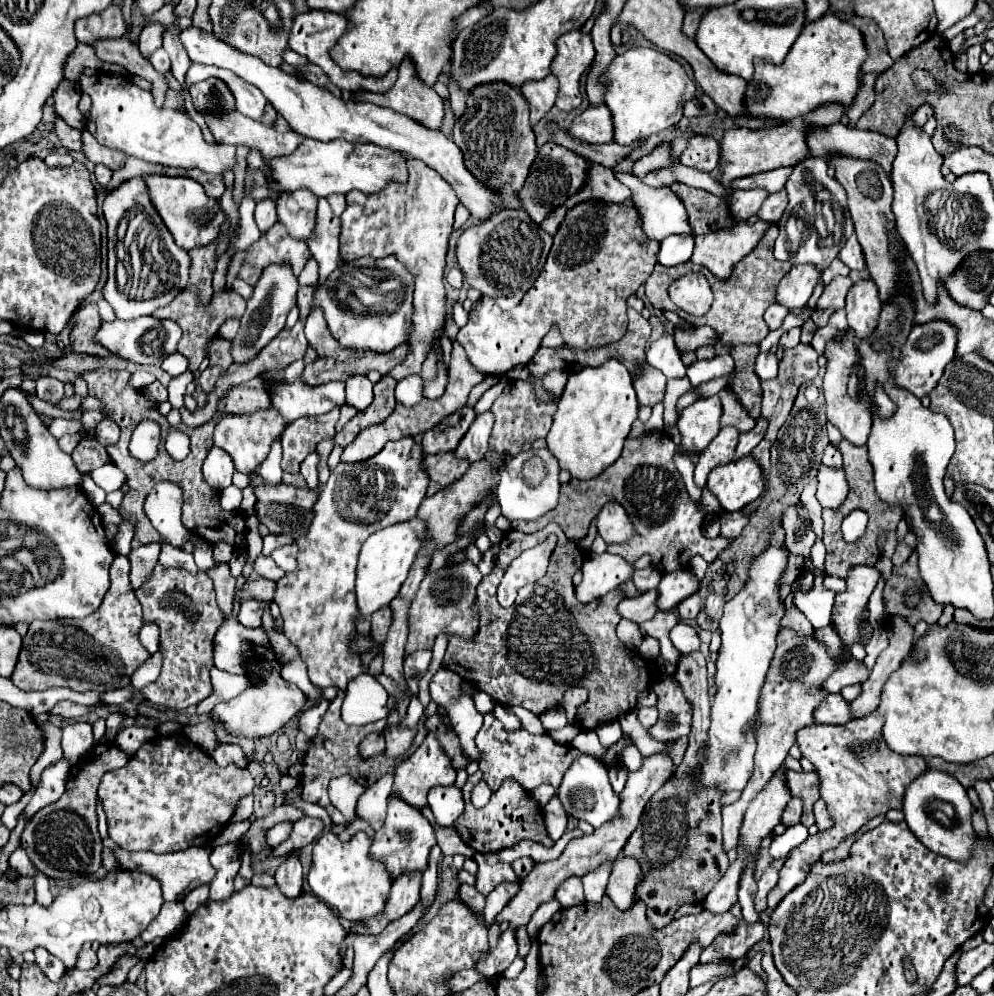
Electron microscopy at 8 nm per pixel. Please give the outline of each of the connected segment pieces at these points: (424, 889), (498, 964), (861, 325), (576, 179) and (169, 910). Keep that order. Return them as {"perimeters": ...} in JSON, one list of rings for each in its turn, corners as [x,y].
{"perimeters":[[[[435,846],[431,850],[431,862],[429,862],[429,868],[423,872],[423,884],[421,884],[421,904],[425,910],[429,910],[429,906],[433,904],[435,900],[435,894],[437,894],[437,860],[441,856],[441,850],[439,846]]],[[[507,928],[501,936],[495,948],[491,948],[483,958],[477,960],[475,970],[487,978],[493,980],[495,976],[501,976],[507,966],[515,960],[517,956],[517,942],[515,942],[515,932],[511,928]]],[[[859,280],[847,294],[847,322],[857,340],[865,340],[879,324],[881,300],[871,280]]],[[[547,142],[545,146],[541,146],[537,150],[537,158],[531,164],[529,176],[523,184],[523,188],[517,192],[517,198],[521,202],[521,208],[529,214],[529,218],[539,226],[555,208],[563,206],[567,198],[571,198],[573,194],[577,194],[585,182],[587,182],[587,168],[589,168],[589,160],[583,156],[577,156],[575,152]]],[[[165,902],[155,922],[151,922],[151,926],[141,934],[141,942],[149,944],[155,938],[169,938],[183,924],[183,912],[185,908],[181,902]]]]}

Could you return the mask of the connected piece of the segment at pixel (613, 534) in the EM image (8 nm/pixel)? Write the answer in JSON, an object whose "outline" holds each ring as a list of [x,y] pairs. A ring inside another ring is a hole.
{"outline":[[[609,502],[601,508],[601,512],[595,518],[595,524],[597,524],[597,534],[607,544],[625,542],[633,534],[627,512],[623,510],[623,506],[619,506],[615,502]]]}

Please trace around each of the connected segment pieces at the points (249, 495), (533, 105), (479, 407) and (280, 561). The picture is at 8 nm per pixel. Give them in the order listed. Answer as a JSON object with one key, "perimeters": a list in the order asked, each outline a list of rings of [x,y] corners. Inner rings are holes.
{"perimeters":[[[[247,486],[247,488],[243,490],[243,502],[241,502],[241,508],[239,508],[239,510],[241,510],[245,516],[251,516],[253,506],[255,506],[255,490],[253,490],[253,486]]],[[[547,76],[543,78],[543,82],[525,82],[521,88],[523,98],[529,104],[529,122],[531,126],[535,126],[555,104],[557,98],[557,78],[555,76]]],[[[503,378],[503,380],[500,380],[496,385],[487,390],[475,404],[474,410],[477,416],[490,410],[494,401],[502,394],[507,382],[509,382],[507,378]]],[[[285,544],[285,546],[281,546],[281,548],[275,548],[275,550],[271,552],[271,558],[273,558],[275,564],[281,566],[285,572],[291,572],[291,570],[295,570],[295,566],[297,566],[297,552],[299,552],[297,544]]]]}

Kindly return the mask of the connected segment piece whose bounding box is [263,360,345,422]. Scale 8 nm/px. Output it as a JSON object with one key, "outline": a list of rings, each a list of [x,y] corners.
{"outline":[[[303,360],[293,362],[291,366],[287,366],[287,370],[283,370],[283,374],[263,374],[269,382],[271,382],[271,402],[273,408],[277,408],[283,418],[287,418],[289,422],[301,418],[301,416],[319,416],[319,414],[327,414],[333,408],[339,408],[345,404],[345,384],[343,382],[329,382],[323,386],[307,386],[301,380],[301,372],[303,372]]]}

